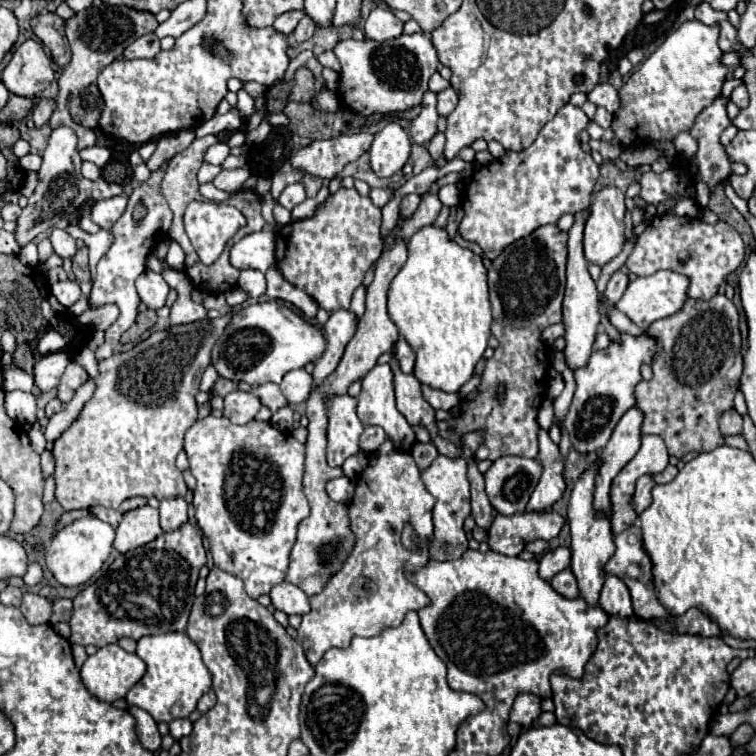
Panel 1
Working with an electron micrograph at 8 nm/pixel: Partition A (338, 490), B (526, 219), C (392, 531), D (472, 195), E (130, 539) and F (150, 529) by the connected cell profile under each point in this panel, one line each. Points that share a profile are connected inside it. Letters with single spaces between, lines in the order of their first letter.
A
B D
C
E F

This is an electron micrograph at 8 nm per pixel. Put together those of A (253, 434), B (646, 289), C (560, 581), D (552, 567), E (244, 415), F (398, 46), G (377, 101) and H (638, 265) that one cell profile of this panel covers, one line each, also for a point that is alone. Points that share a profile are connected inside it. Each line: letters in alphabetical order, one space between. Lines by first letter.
A
B
C
D
E
F G
H

